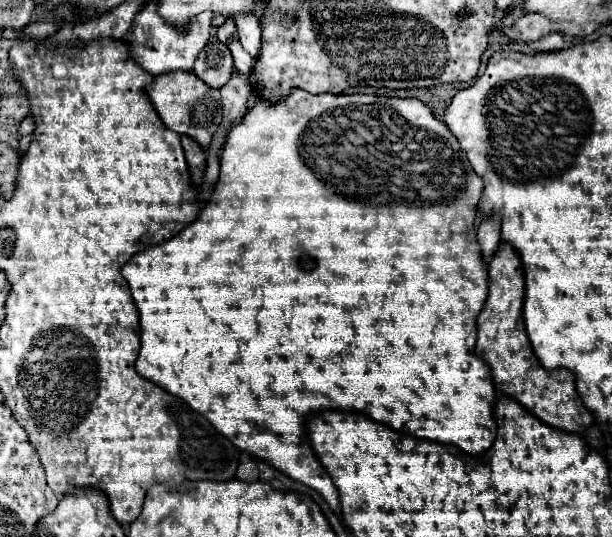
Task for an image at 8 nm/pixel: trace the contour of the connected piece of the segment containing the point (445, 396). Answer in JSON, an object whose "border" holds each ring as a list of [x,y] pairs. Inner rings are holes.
{"border":[[[292,90],[292,94],[284,100],[284,102],[276,102],[276,104],[270,104],[266,102],[264,98],[260,98],[256,94],[256,104],[254,108],[242,118],[242,122],[238,122],[230,132],[228,132],[228,138],[226,138],[226,146],[222,150],[222,162],[220,162],[220,182],[216,184],[208,204],[204,206],[204,210],[200,212],[198,220],[192,222],[188,228],[184,228],[178,236],[174,236],[172,240],[168,242],[162,242],[158,246],[152,246],[140,254],[134,254],[128,264],[124,264],[124,272],[122,276],[126,278],[128,286],[130,286],[130,292],[132,292],[132,298],[138,306],[138,312],[140,312],[140,340],[142,340],[142,348],[140,348],[140,354],[138,354],[138,360],[136,360],[136,370],[140,376],[148,378],[150,382],[158,384],[160,388],[168,390],[170,394],[182,398],[184,402],[188,402],[192,406],[192,410],[196,410],[198,414],[206,416],[212,426],[224,434],[228,440],[234,442],[234,446],[238,446],[240,450],[246,450],[254,456],[258,456],[260,460],[268,462],[270,466],[274,466],[276,470],[284,472],[286,476],[290,476],[292,480],[296,482],[302,482],[310,488],[314,488],[316,492],[322,494],[322,498],[328,502],[328,506],[332,508],[332,512],[342,518],[342,510],[340,510],[340,498],[338,498],[338,490],[336,486],[332,484],[332,478],[328,476],[328,472],[322,468],[316,452],[312,450],[310,446],[310,440],[308,440],[308,434],[306,434],[306,418],[312,416],[314,412],[320,412],[320,410],[356,410],[356,412],[366,412],[368,418],[384,424],[384,426],[390,426],[392,430],[406,430],[406,434],[410,436],[416,436],[420,440],[432,440],[432,442],[440,442],[440,444],[454,444],[458,446],[462,452],[470,454],[470,456],[480,456],[484,454],[484,450],[490,450],[494,438],[496,438],[496,422],[494,422],[494,404],[496,404],[496,390],[494,390],[494,382],[492,382],[492,374],[490,374],[490,366],[486,366],[478,356],[476,356],[476,350],[474,350],[474,344],[476,344],[476,316],[478,316],[478,310],[482,310],[484,302],[486,302],[486,294],[488,294],[488,270],[486,270],[486,264],[484,264],[484,258],[480,258],[480,246],[476,242],[476,216],[478,216],[478,200],[480,200],[480,192],[482,192],[482,180],[478,174],[474,174],[468,158],[464,158],[464,152],[458,148],[456,144],[456,138],[454,134],[448,130],[448,126],[440,120],[434,118],[432,110],[416,100],[416,98],[378,98],[378,96],[366,96],[366,94],[340,94],[340,96],[334,96],[334,94],[308,94],[304,90]],[[430,152],[436,154],[434,160],[428,160],[430,158]],[[412,162],[452,162],[452,166],[456,166],[456,170],[460,170],[460,174],[456,174],[456,170],[444,170],[444,166],[436,166],[436,170],[432,170],[432,174],[418,174],[420,176],[420,182],[422,186],[426,186],[430,192],[414,192],[414,174],[412,174]],[[460,182],[464,182],[464,190],[460,190]]]}

